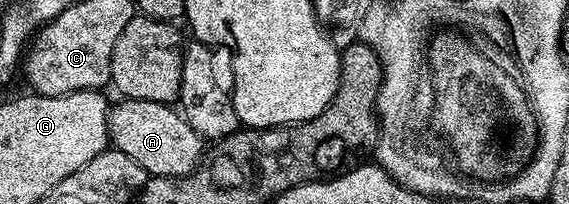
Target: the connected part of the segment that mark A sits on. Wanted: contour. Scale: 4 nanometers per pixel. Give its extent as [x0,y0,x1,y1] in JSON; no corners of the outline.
[110,98,204,178]

